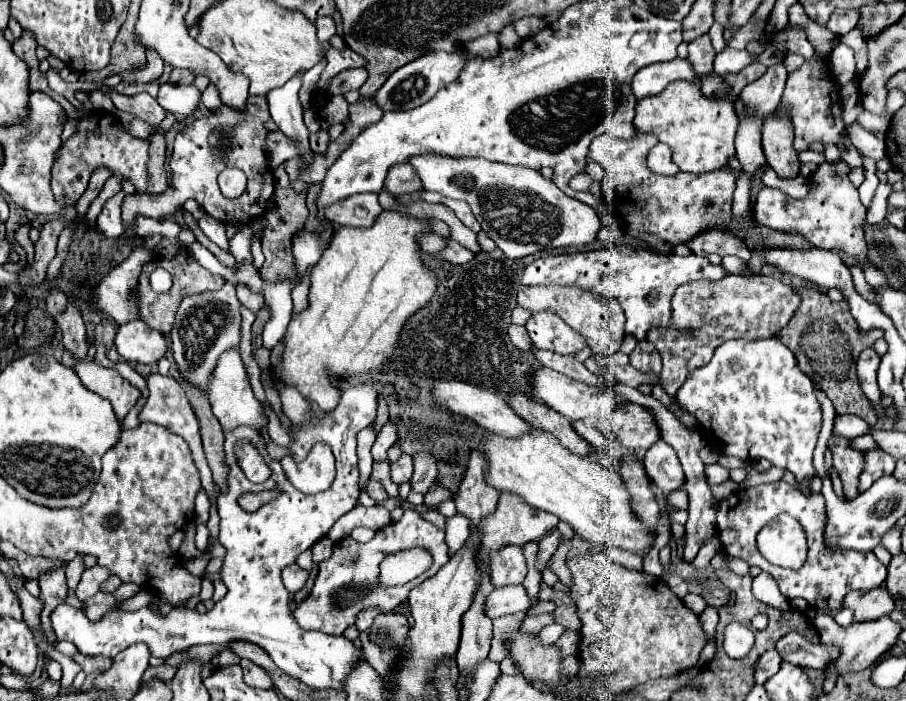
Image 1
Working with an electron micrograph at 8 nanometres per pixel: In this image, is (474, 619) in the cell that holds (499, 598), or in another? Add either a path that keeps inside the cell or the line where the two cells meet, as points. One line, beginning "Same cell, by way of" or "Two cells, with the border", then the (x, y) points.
Two cells, with the border (493, 620), (491, 620), (482, 611), (482, 607), (484, 599), (486, 599), (487, 597), (487, 594), (490, 594), (495, 588)

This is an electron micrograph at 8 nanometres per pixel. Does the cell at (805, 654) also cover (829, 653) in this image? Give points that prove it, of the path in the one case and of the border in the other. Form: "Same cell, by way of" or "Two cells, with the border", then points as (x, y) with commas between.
Same cell, by way of (809, 657)

